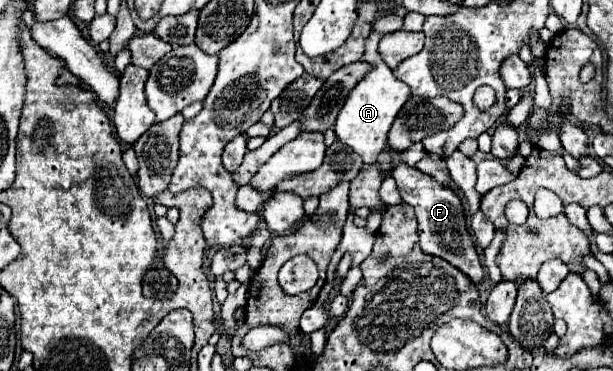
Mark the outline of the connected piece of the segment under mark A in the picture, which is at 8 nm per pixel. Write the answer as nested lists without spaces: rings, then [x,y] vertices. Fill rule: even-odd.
[[[375,31],[369,35],[369,39],[365,43],[365,59],[369,63],[373,63],[373,71],[369,71],[369,75],[365,75],[365,79],[355,85],[355,89],[349,93],[349,97],[347,97],[347,101],[345,101],[345,105],[339,111],[337,121],[335,121],[335,133],[337,133],[339,141],[349,145],[353,151],[357,151],[363,157],[363,163],[377,161],[377,155],[387,145],[387,133],[389,133],[397,113],[411,97],[409,87],[403,81],[399,81],[391,73],[391,69],[383,63],[383,59],[375,53],[379,39],[381,37]]]

